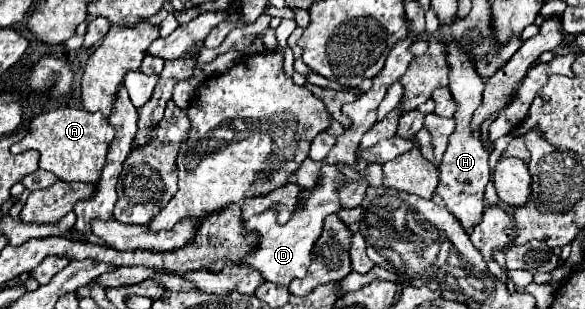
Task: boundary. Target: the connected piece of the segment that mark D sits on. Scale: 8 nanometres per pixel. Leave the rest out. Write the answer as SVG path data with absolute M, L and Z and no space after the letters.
M323 165L319 181L311 189L307 189L307 199L297 197L297 205L291 213L291 219L285 225L277 223L277 215L279 215L277 207L279 205L267 209L261 215L253 215L251 219L247 219L245 229L257 231L261 235L261 245L255 255L245 257L245 261L241 261L241 263L251 265L253 269L261 271L265 281L271 281L277 285L289 285L291 279L297 279L297 277L303 279L307 275L307 269L311 263L313 245L323 231L325 217L331 213L337 213L341 209L339 191L341 191L343 183L345 183L345 175L339 173L337 165Z

